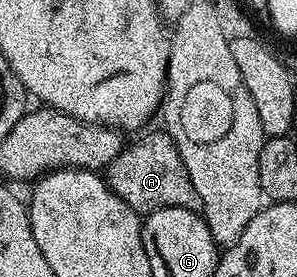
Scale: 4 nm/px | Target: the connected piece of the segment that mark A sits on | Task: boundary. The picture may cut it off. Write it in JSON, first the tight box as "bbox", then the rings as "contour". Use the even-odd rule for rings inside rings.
{"bbox":[105,129,199,216],"contour":[[[162,129],[155,130],[152,134],[147,134],[144,138],[139,138],[135,143],[124,147],[124,150],[117,155],[107,165],[105,171],[107,187],[125,200],[129,208],[133,208],[136,214],[146,216],[152,214],[155,210],[161,208],[189,208],[190,210],[199,210],[199,197],[193,188],[193,180],[189,180],[189,172],[185,172],[185,164],[181,160],[181,152],[177,152],[177,144]]]}

